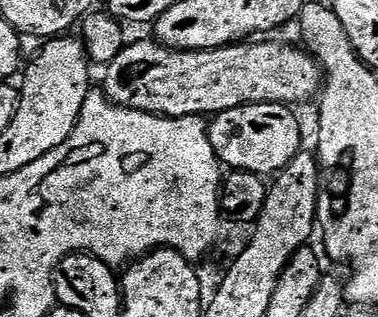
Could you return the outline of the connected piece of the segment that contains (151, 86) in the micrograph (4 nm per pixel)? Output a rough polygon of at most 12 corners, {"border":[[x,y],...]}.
{"border":[[130,42],[105,65],[113,104],[201,116],[317,97],[305,47]]}

